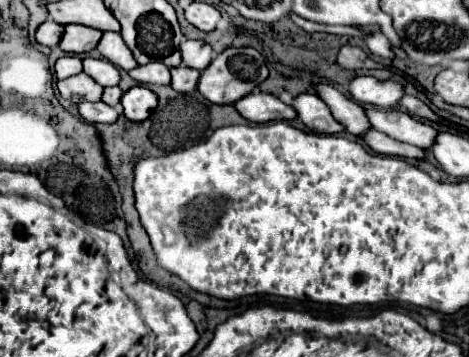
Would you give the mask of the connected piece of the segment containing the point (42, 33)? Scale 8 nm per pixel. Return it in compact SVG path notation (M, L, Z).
M47 19L47 21L43 21L43 23L39 25L39 29L37 29L37 33L35 33L35 39L37 39L37 43L41 43L41 45L53 47L53 45L59 45L61 33L63 33L63 25Z

